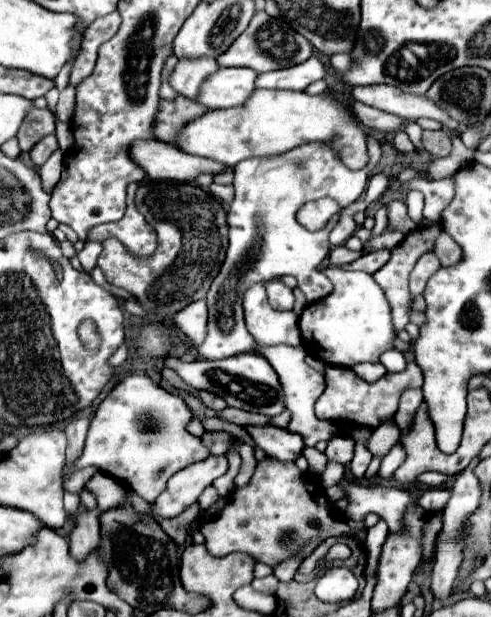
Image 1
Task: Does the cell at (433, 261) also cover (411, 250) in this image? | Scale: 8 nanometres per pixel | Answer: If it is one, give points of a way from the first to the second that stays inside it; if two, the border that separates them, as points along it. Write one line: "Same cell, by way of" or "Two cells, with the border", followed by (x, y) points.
Two cells, with the border (411, 302), (409, 292), (410, 273), (413, 271), (413, 268), (415, 267), (417, 260), (419, 260), (419, 258), (423, 256), (423, 254), (434, 251)

